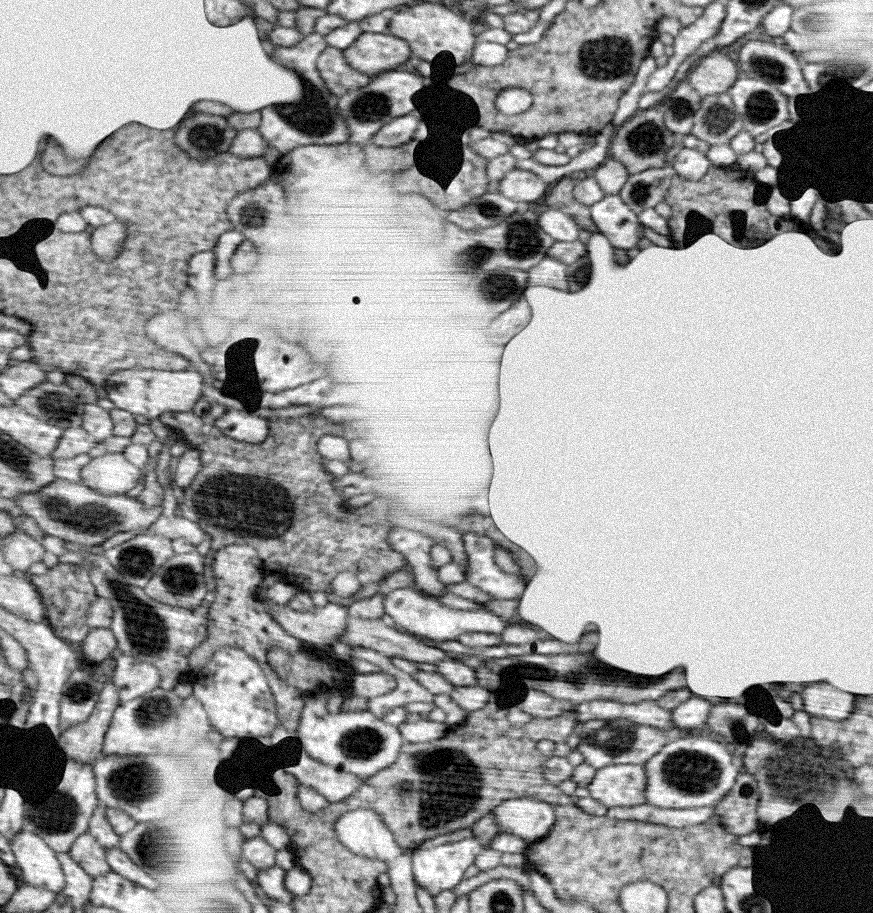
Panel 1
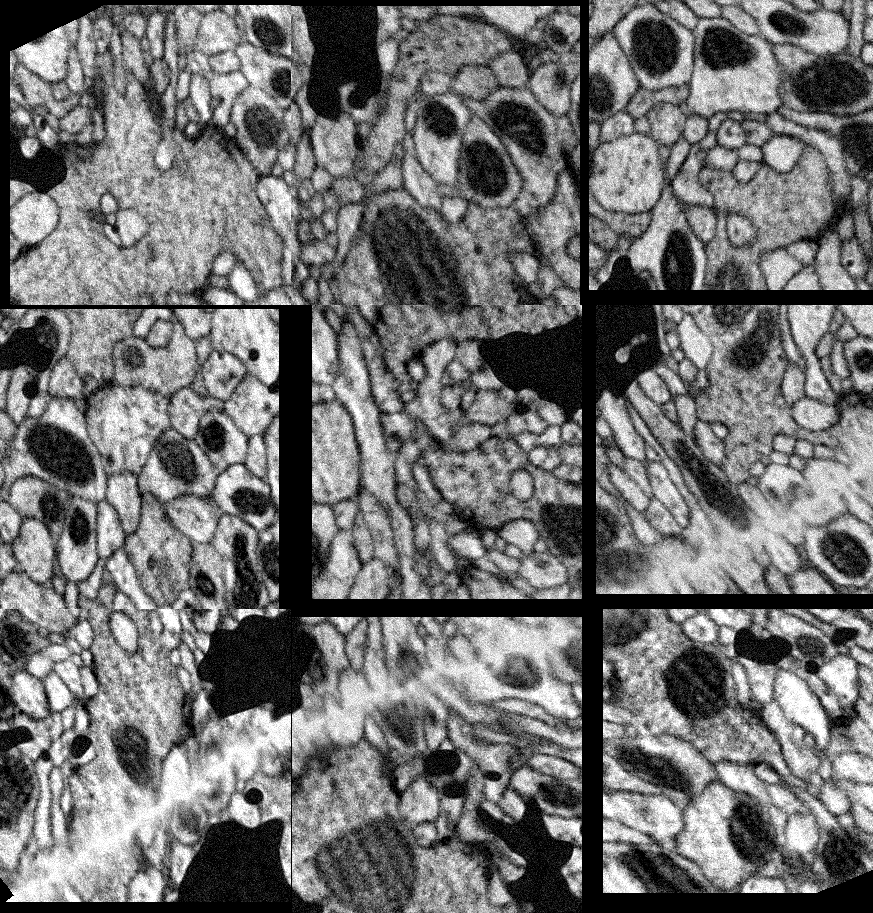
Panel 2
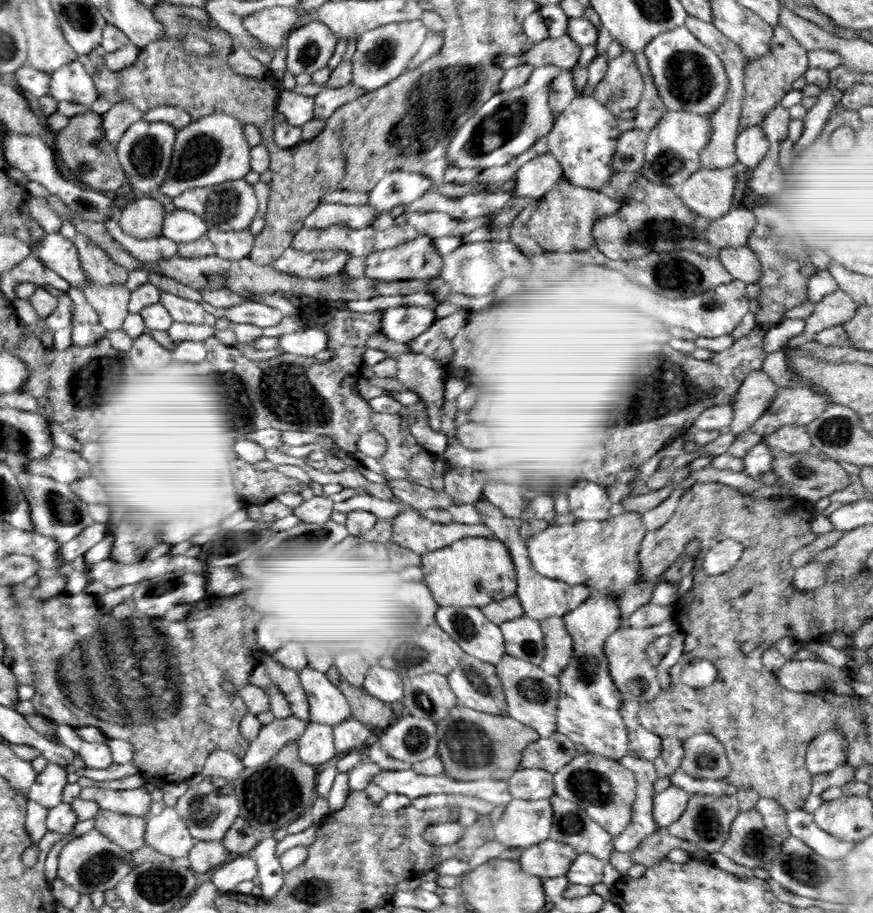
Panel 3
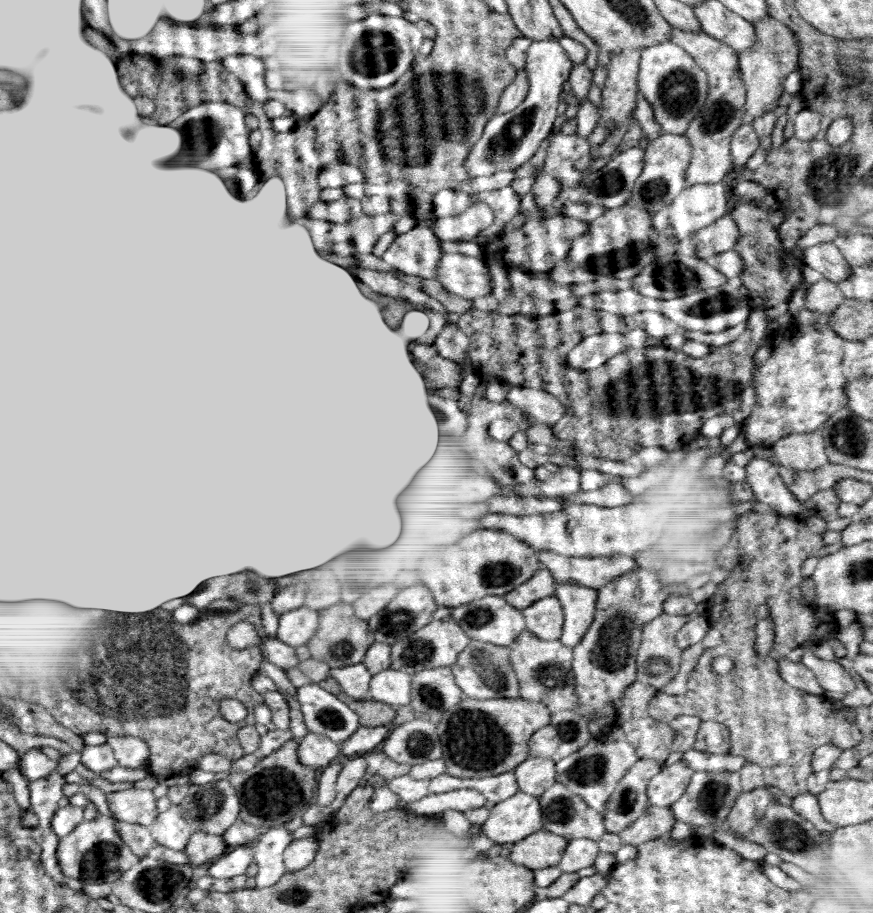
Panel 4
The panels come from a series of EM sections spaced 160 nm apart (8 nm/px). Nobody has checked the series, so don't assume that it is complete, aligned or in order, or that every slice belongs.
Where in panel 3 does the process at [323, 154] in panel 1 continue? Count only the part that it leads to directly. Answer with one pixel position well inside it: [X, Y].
[589, 718]

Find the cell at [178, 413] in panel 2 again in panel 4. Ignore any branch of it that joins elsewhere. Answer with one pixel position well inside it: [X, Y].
[579, 603]

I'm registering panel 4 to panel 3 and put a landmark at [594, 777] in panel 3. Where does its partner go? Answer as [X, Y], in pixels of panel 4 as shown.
[595, 766]

